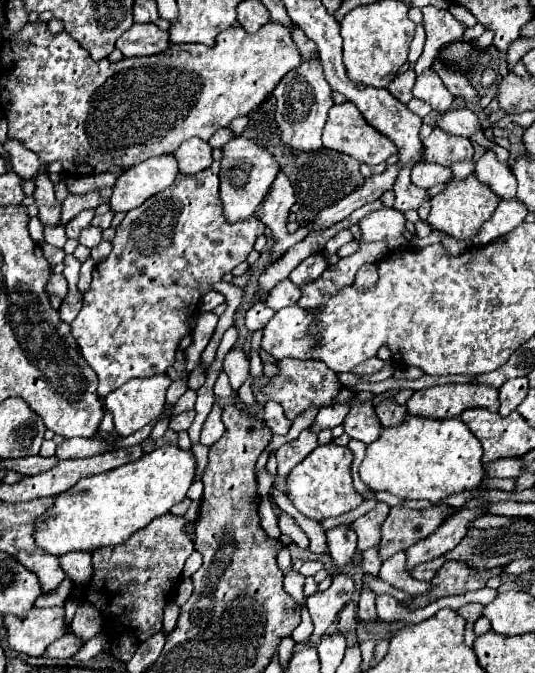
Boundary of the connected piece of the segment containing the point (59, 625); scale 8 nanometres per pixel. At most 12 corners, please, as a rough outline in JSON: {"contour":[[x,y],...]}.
{"contour":[[64,607],[4,617],[20,655],[42,655],[66,635]]}

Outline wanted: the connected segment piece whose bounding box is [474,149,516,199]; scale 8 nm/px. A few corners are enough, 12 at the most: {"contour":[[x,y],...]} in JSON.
{"contour":[[488,149],[474,169],[502,199],[516,197],[516,177]]}

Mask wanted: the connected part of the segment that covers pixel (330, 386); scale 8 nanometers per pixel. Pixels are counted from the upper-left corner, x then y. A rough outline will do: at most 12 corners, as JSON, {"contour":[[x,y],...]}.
{"contour":[[280,359],[260,393],[294,421],[334,405],[338,373],[318,359]]}

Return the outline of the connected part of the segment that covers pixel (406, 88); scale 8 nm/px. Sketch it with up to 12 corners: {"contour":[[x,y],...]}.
{"contour":[[414,69],[400,73],[388,91],[402,103],[412,99]]}

